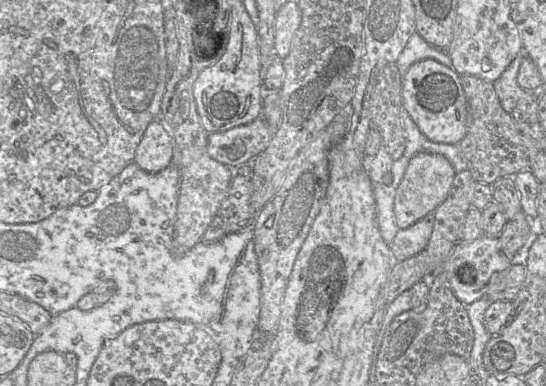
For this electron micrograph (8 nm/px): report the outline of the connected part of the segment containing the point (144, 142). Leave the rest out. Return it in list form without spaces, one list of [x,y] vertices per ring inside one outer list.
[[[160,120],[146,128],[134,155],[134,163],[148,173],[157,173],[172,164],[174,141]]]

